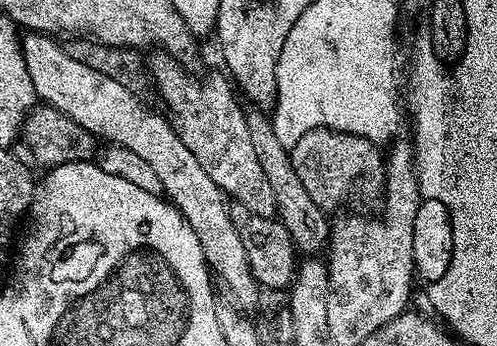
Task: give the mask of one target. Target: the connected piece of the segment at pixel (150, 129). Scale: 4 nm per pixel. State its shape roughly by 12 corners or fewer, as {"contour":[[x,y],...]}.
{"contour":[[48,33],[23,53],[38,99],[143,156],[239,305],[259,283],[174,123]]}

